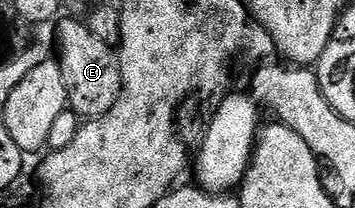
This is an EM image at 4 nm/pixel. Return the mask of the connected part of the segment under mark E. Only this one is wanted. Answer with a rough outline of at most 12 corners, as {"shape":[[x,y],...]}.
{"shape":[[86,21],[56,28],[67,101],[80,119],[111,111],[123,87],[116,47]]}

